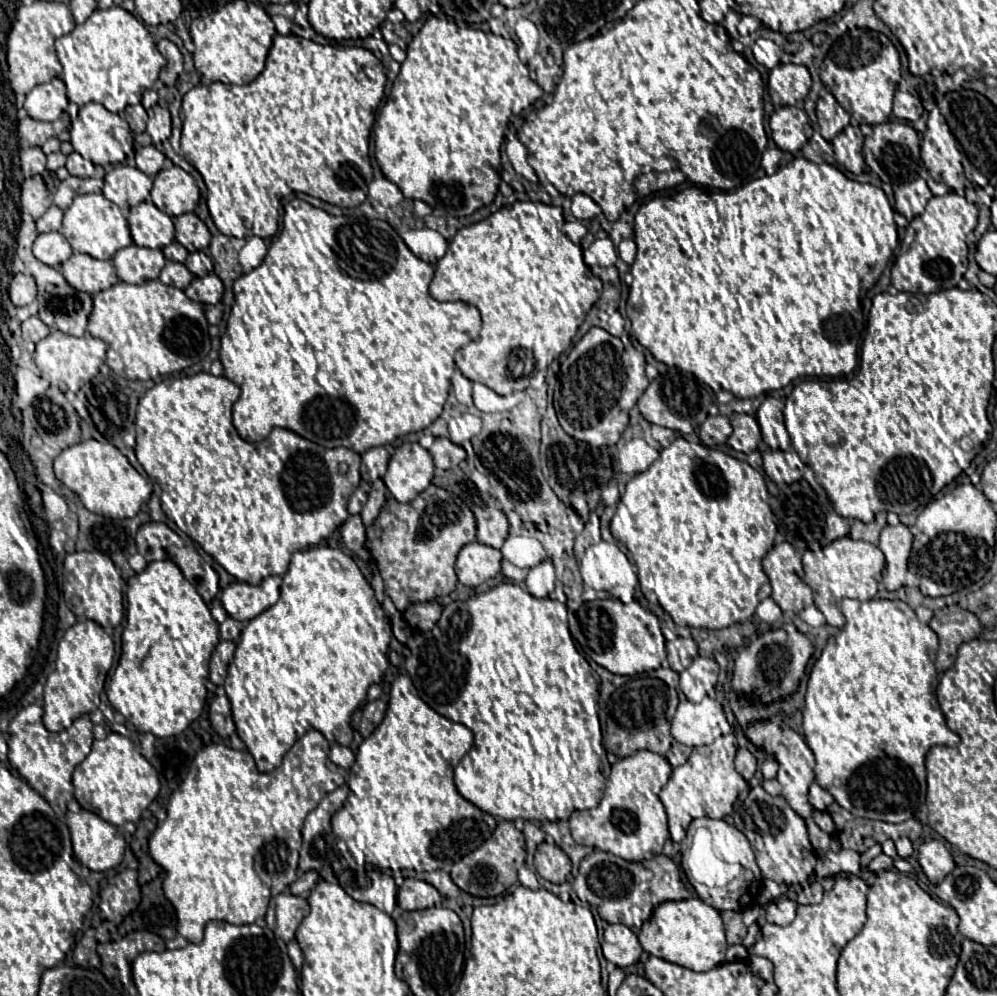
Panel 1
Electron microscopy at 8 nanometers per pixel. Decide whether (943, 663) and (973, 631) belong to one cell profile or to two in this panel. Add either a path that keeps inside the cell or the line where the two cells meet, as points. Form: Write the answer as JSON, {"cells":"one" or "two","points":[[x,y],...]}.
{"cells":"one","points":[[953,627]]}

